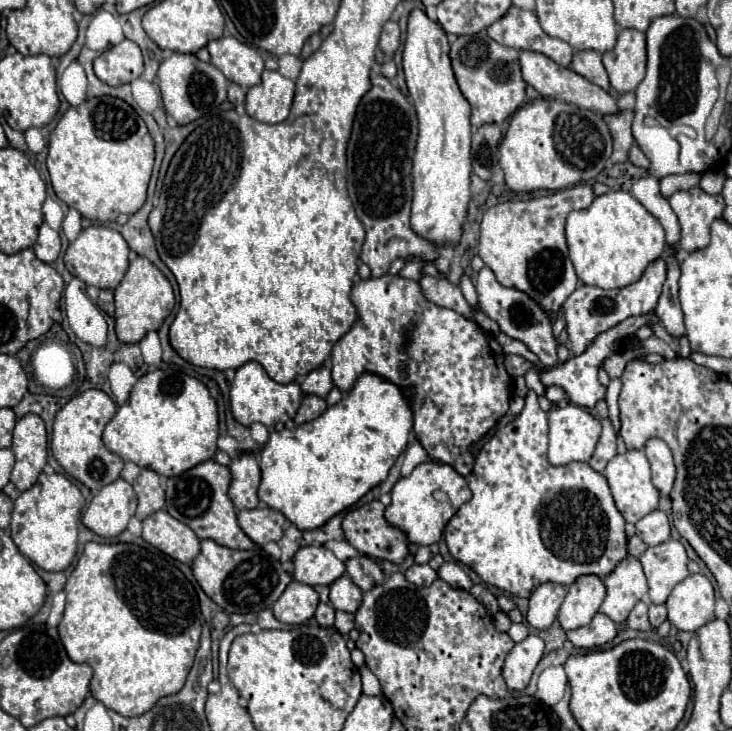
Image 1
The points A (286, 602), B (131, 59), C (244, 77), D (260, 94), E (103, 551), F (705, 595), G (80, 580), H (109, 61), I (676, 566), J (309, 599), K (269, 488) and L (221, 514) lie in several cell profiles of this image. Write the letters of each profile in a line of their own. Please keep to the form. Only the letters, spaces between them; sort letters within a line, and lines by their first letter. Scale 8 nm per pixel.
A J
B H
C
D
E G
F
I
K
L

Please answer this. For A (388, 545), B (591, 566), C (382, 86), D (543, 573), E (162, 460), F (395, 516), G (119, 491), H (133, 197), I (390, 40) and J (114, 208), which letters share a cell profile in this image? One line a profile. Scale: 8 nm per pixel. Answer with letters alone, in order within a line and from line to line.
A
B D
C
E
F
G
H J
I

